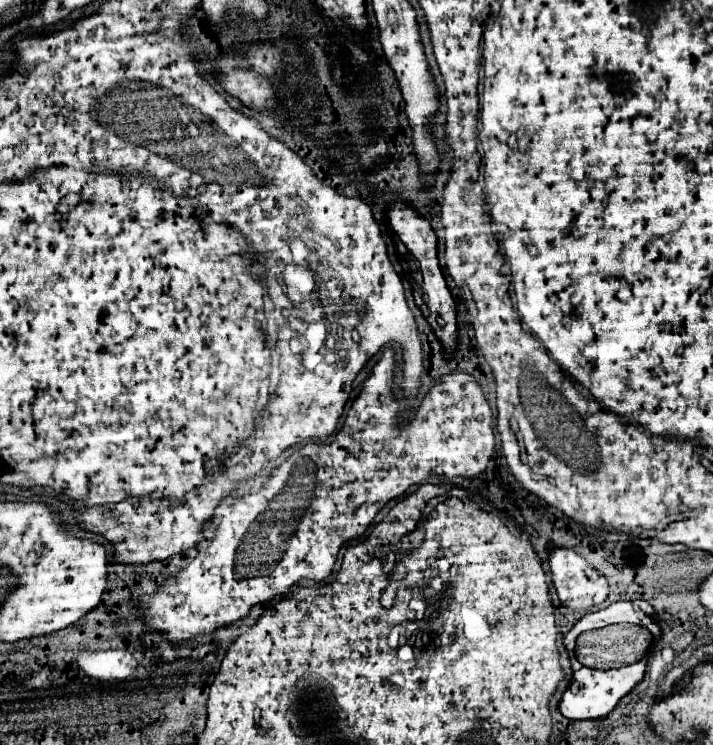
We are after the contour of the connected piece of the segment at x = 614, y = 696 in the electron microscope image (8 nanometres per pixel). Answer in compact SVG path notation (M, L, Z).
M645 661L627 665L625 669L611 669L611 671L595 671L595 669L577 669L573 673L573 681L561 697L559 711L567 719L603 719L607 717L621 697L625 697L637 683L643 681L645 675Z

